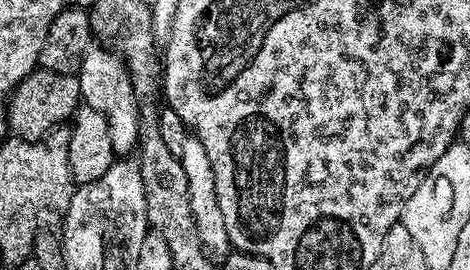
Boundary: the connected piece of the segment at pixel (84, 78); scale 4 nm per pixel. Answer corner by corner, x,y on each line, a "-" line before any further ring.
95,47
93,50
86,53
84,62
80,66
80,70
76,73
78,81
80,82
80,94
82,95
82,103
92,106
92,110
100,110
104,115
106,115
106,121
108,122
108,134
112,138
112,150
115,154
130,154
135,151
138,142
138,110
140,107
140,101
137,96
134,95
134,88
130,84
130,71
126,68
126,62
122,59
121,55
117,51
109,50
110,52
105,52
104,49

